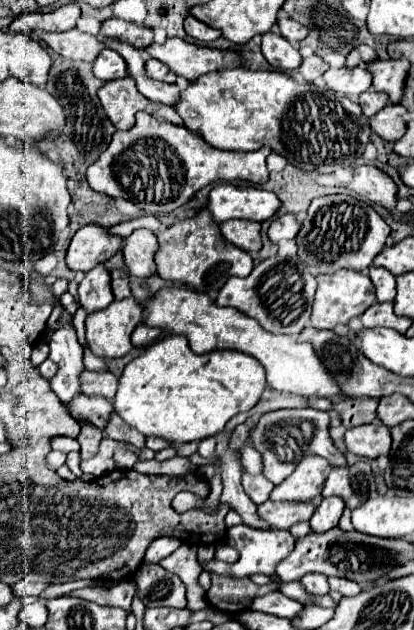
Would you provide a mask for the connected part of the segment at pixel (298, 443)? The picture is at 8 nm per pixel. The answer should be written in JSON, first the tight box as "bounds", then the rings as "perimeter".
{"bounds":[251,407,347,485],"perimeter":[[[311,407],[277,409],[277,411],[261,415],[251,435],[251,441],[253,441],[253,447],[259,449],[263,455],[265,477],[273,481],[275,485],[279,485],[287,475],[291,475],[297,463],[309,455],[325,457],[333,467],[347,467],[345,455],[333,445],[333,439],[329,435],[329,413],[317,411]]]}

